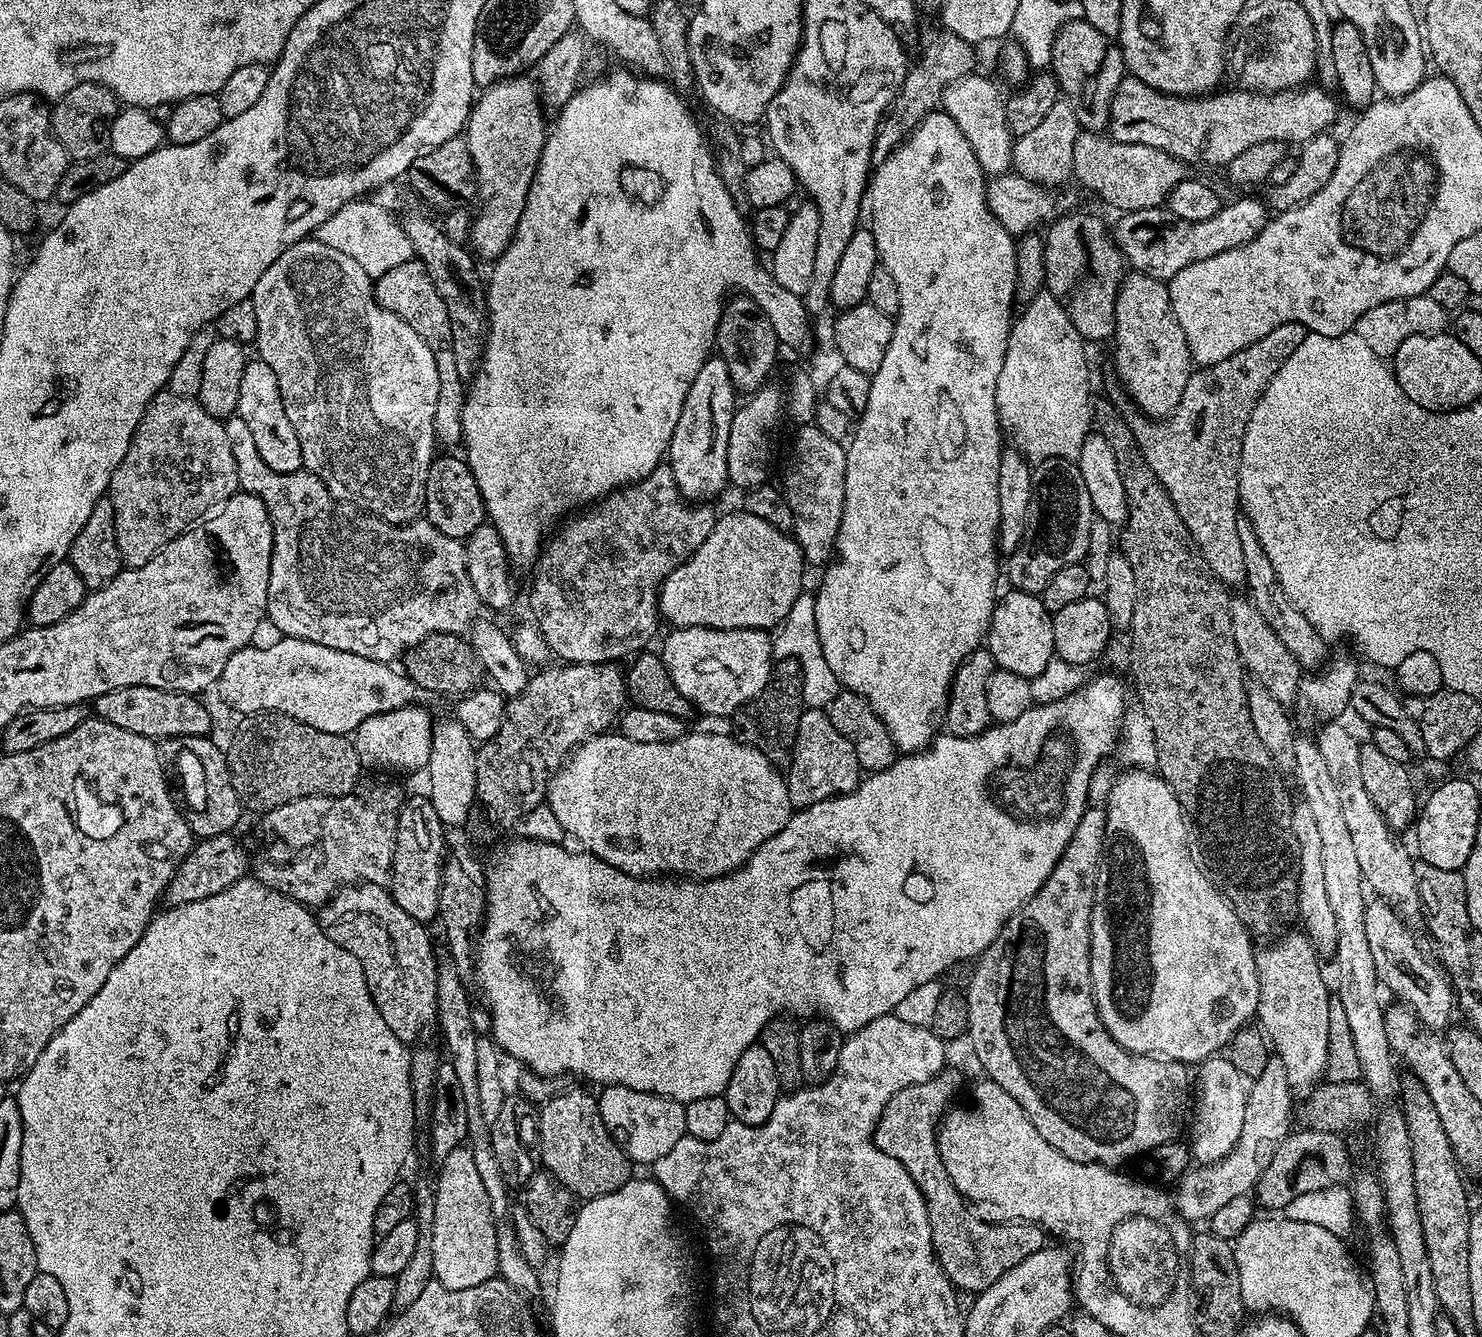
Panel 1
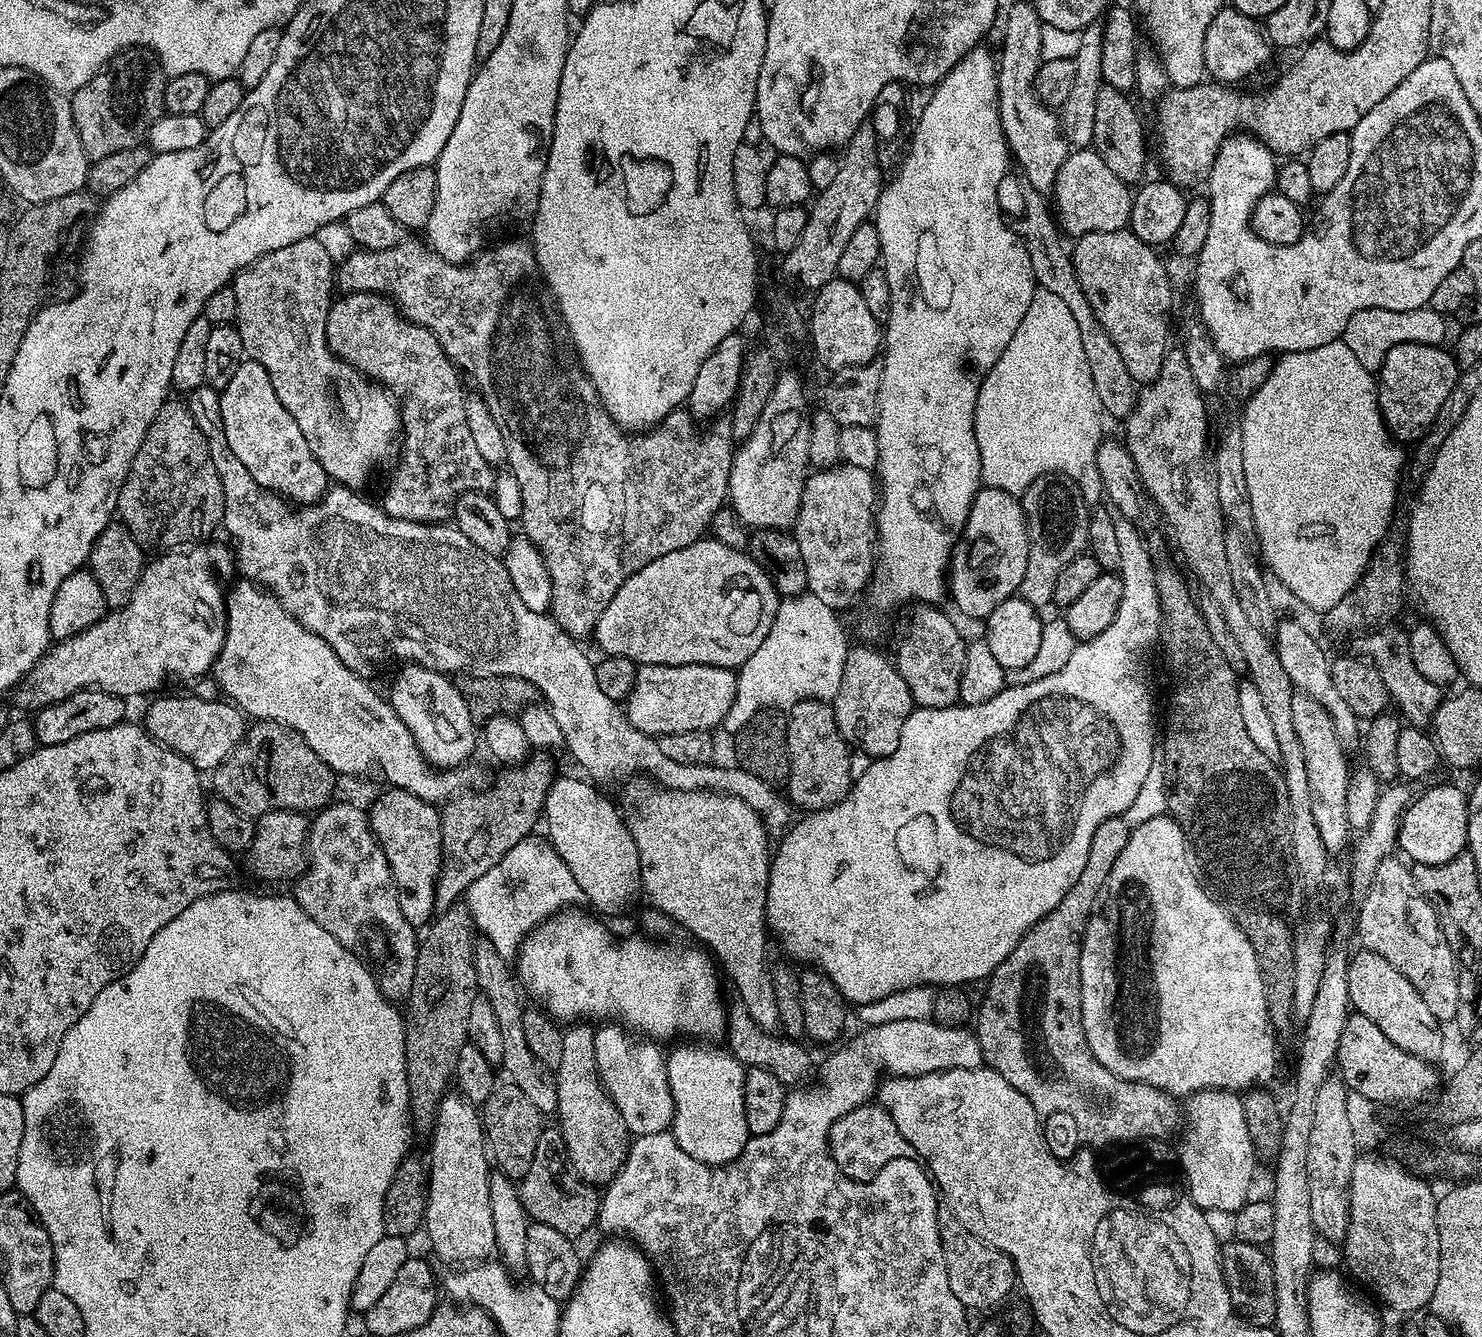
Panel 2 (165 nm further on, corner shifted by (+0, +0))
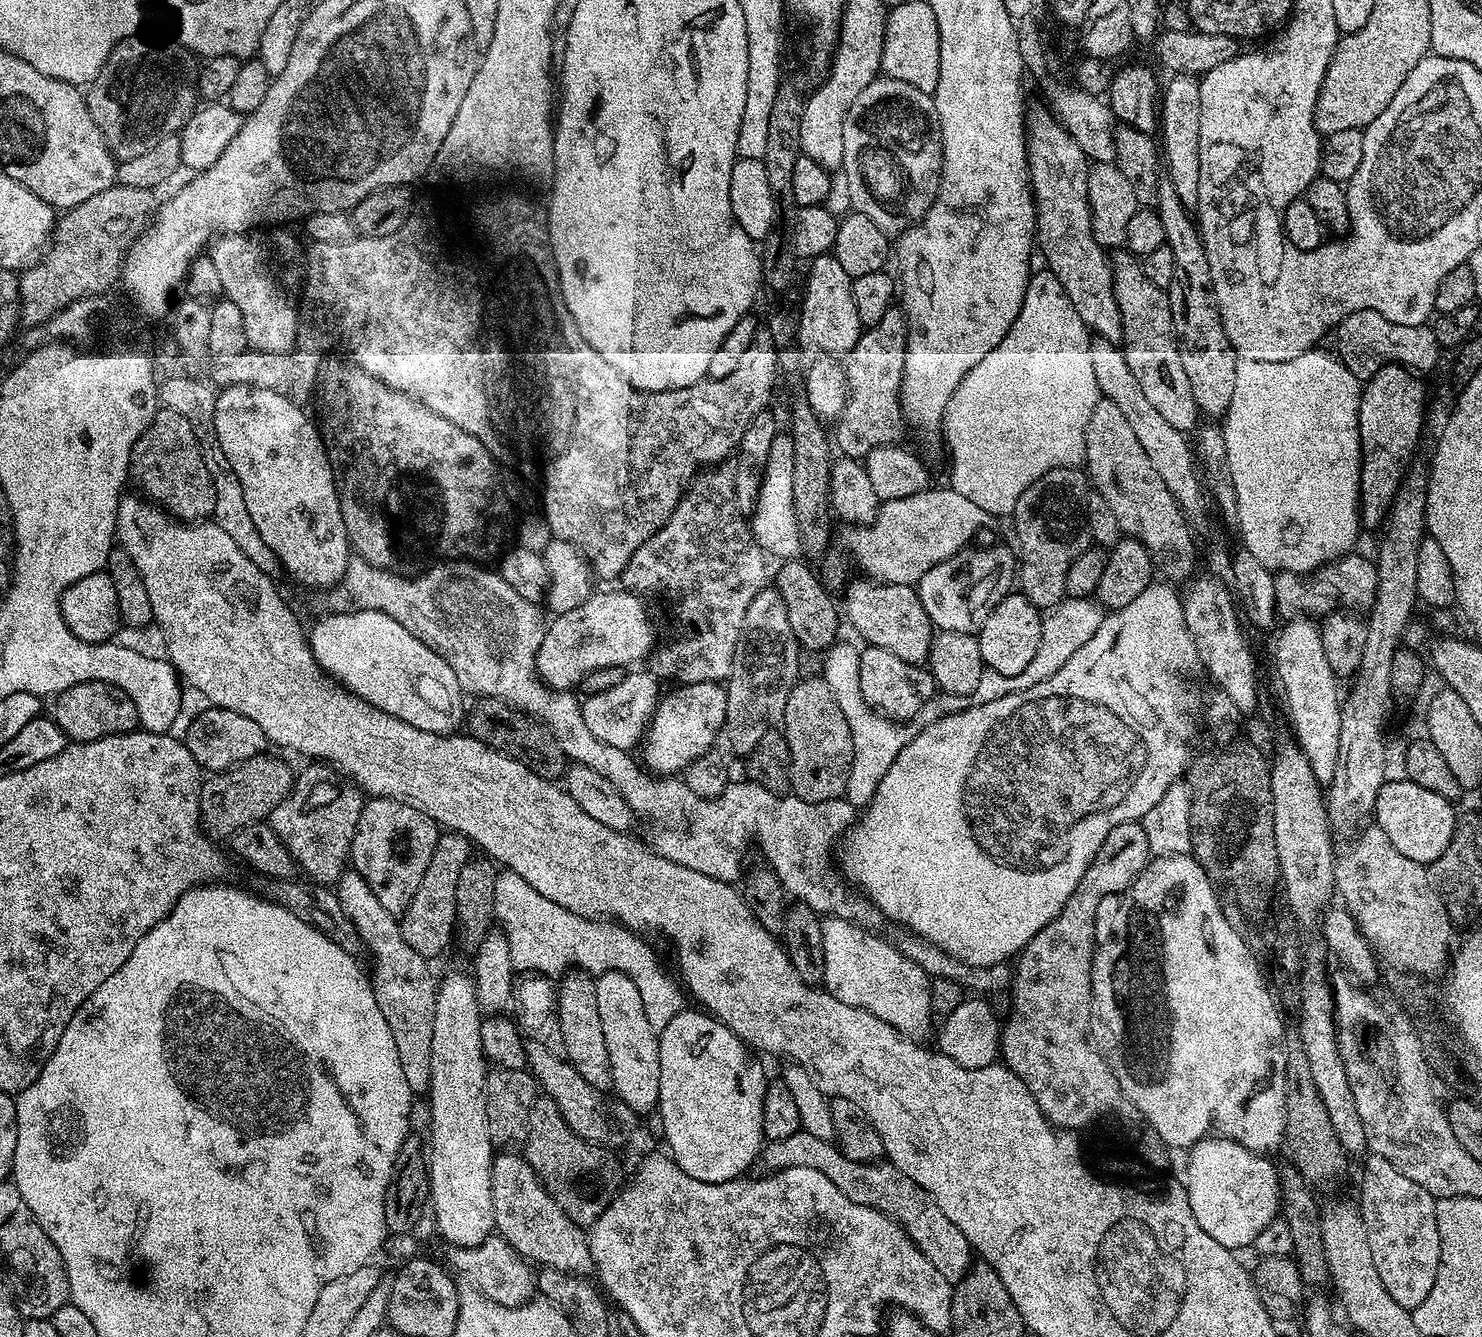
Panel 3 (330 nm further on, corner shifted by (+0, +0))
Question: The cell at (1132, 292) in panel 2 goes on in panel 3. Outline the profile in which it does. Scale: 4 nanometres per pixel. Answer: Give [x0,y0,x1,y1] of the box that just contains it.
[1110,251,1198,433]

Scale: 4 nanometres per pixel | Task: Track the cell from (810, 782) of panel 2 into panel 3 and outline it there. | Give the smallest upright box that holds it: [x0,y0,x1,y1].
[782,675,854,802]

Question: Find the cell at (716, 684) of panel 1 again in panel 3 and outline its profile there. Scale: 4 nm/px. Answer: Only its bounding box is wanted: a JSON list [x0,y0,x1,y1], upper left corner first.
[580,671,662,750]

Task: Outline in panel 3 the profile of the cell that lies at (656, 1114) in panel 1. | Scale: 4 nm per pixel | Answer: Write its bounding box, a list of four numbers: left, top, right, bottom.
[595,972,662,1114]

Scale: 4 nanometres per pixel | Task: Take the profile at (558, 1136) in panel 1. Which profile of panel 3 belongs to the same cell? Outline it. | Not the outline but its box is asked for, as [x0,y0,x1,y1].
[557,970,612,1093]

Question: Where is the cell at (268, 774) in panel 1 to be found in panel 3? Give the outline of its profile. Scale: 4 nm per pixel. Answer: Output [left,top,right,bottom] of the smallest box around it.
[200,755,294,838]

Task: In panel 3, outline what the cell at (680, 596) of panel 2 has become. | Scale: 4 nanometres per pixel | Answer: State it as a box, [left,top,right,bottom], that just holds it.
[536,591,657,689]

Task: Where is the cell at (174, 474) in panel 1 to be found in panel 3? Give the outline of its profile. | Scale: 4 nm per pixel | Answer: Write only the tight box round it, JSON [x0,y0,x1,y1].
[131,407,216,522]

